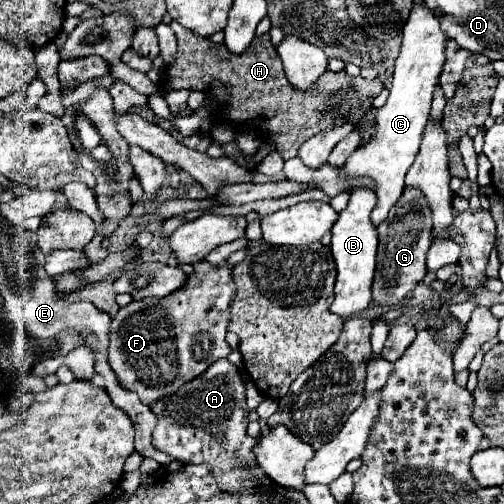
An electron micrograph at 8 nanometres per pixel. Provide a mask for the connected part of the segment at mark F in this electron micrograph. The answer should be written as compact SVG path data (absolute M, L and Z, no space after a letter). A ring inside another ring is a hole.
M202 260L194 264L194 274L188 276L188 284L182 286L178 292L172 292L162 300L138 300L138 302L134 300L128 306L120 308L110 322L110 334L108 334L110 336L108 360L120 384L136 392L144 404L150 404L164 396L174 394L182 384L206 372L216 360L226 358L230 346L226 344L224 336L230 320L232 298L234 298L234 282L230 276L230 266L224 264L216 268Z

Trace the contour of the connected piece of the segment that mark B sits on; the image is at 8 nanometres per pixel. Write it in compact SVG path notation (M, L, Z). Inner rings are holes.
M356 188L350 192L348 206L340 212L336 224L332 226L332 256L336 260L338 276L334 288L334 302L330 312L338 314L340 318L362 314L372 304L372 280L374 280L374 266L376 266L376 246L378 246L378 232L370 222L370 212L376 204L376 196L370 188Z

